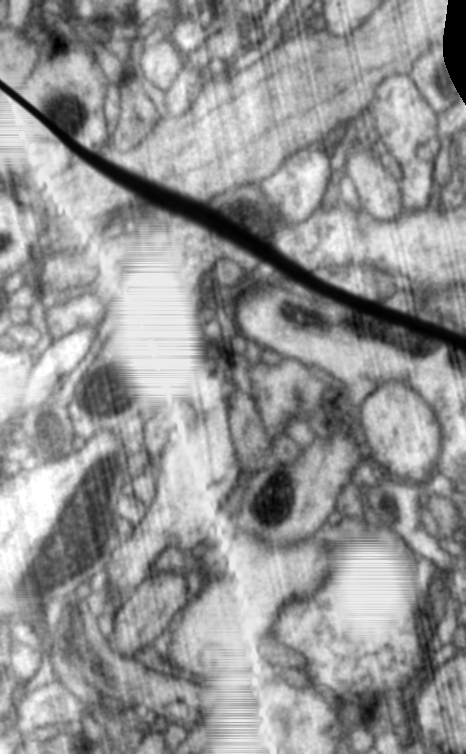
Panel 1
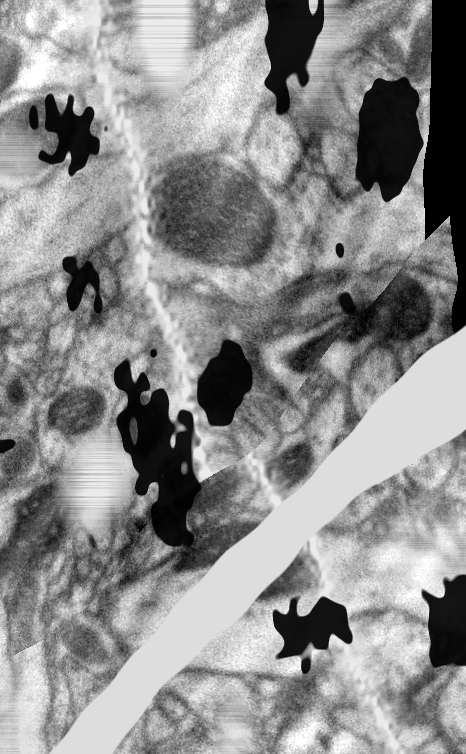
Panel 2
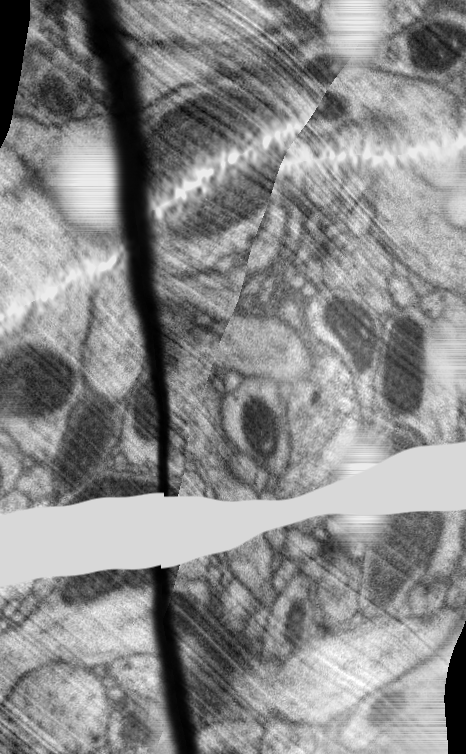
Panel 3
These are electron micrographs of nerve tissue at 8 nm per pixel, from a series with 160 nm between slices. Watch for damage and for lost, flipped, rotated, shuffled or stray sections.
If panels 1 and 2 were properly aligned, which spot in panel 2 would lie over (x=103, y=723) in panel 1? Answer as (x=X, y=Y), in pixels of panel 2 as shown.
(x=87, y=689)

